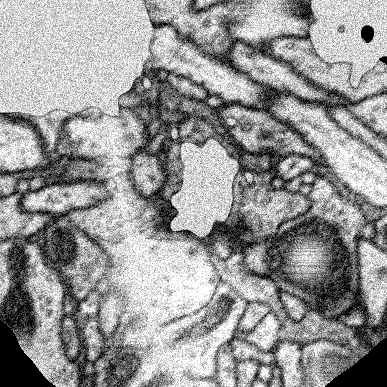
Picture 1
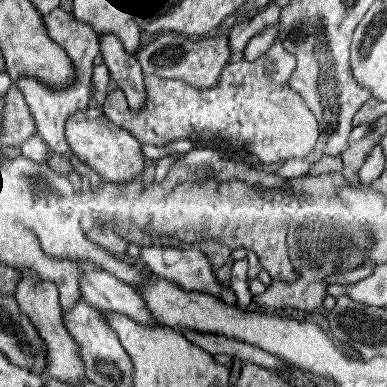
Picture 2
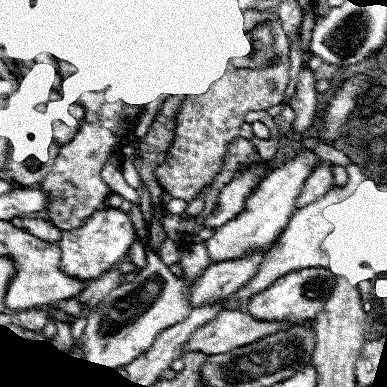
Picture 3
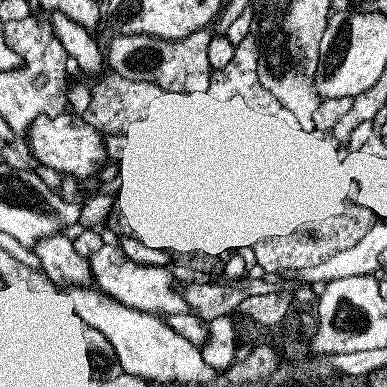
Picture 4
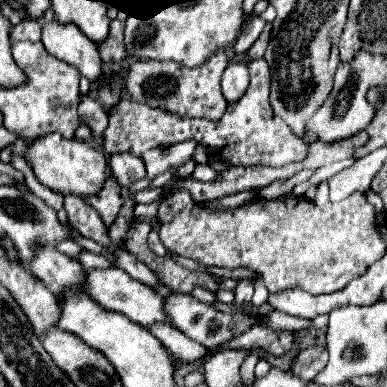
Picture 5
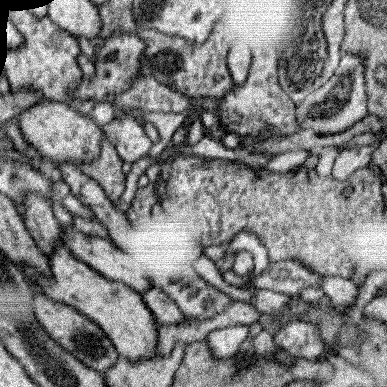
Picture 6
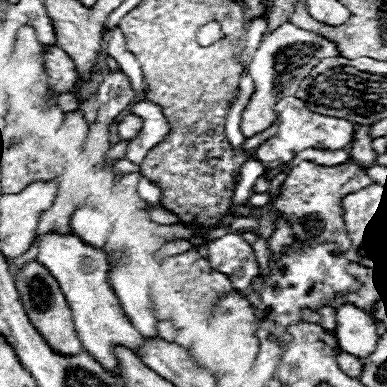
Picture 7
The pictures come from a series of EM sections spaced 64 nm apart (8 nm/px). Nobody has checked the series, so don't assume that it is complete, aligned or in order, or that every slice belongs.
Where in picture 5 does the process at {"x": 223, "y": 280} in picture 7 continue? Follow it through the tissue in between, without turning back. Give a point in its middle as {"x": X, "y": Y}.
{"x": 107, "y": 204}

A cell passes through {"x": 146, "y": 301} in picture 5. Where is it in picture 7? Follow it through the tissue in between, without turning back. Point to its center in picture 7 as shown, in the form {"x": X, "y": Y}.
{"x": 131, "y": 285}

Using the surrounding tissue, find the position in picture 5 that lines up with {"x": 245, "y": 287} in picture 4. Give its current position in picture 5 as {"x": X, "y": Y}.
{"x": 254, "y": 315}

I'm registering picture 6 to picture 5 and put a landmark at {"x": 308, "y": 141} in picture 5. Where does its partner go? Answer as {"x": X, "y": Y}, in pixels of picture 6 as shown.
{"x": 312, "y": 118}

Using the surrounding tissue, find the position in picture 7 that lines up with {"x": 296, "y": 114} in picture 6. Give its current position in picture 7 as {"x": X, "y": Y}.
{"x": 280, "y": 93}

